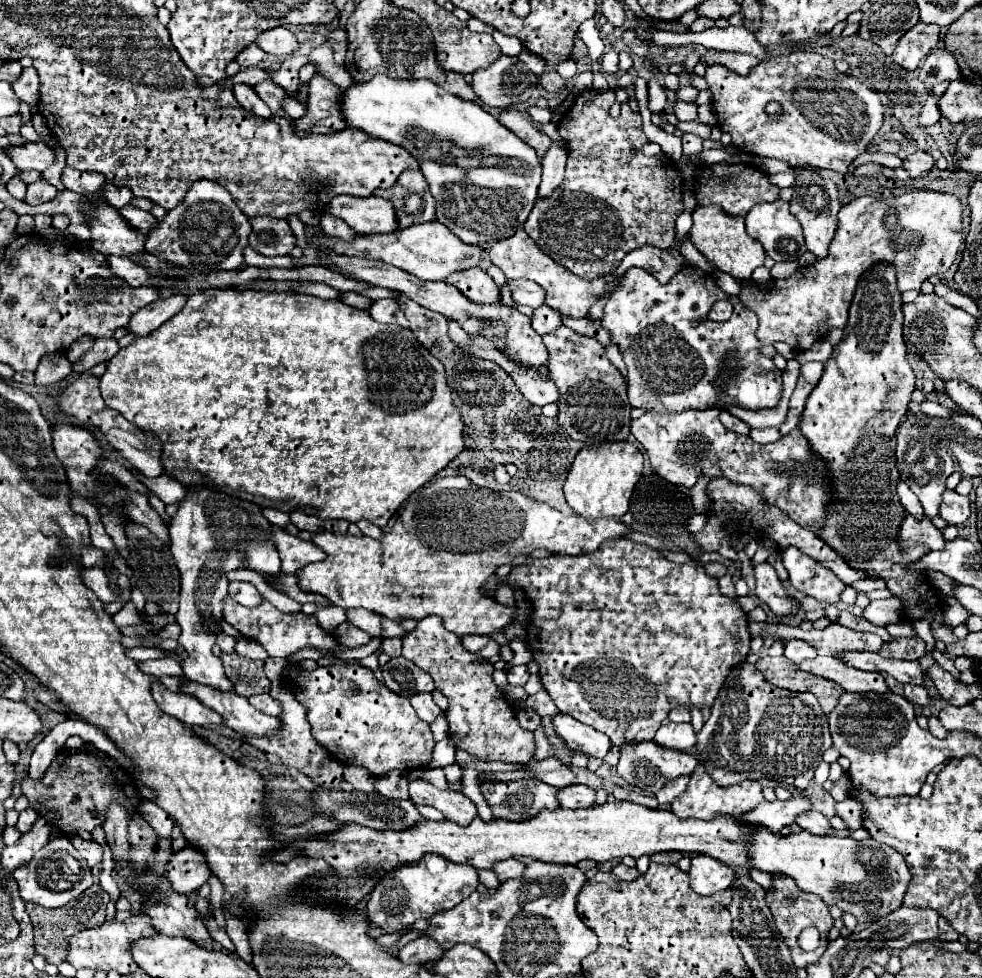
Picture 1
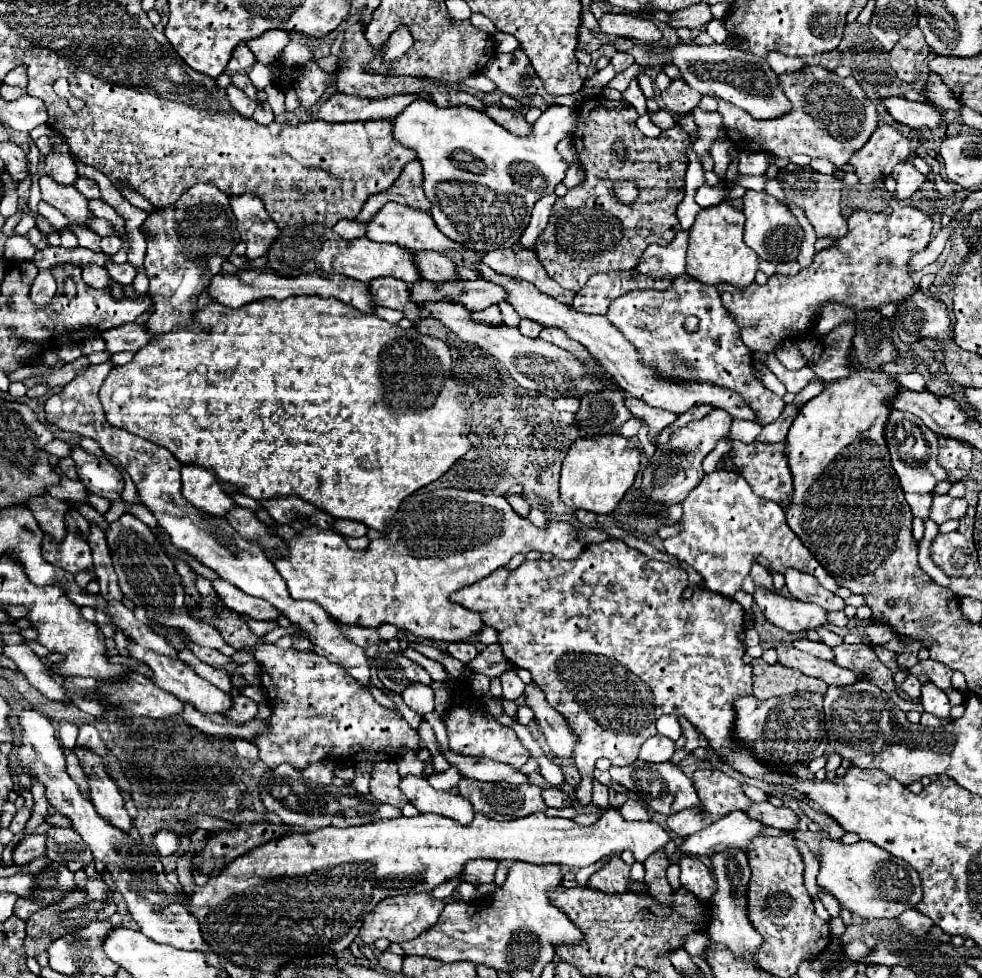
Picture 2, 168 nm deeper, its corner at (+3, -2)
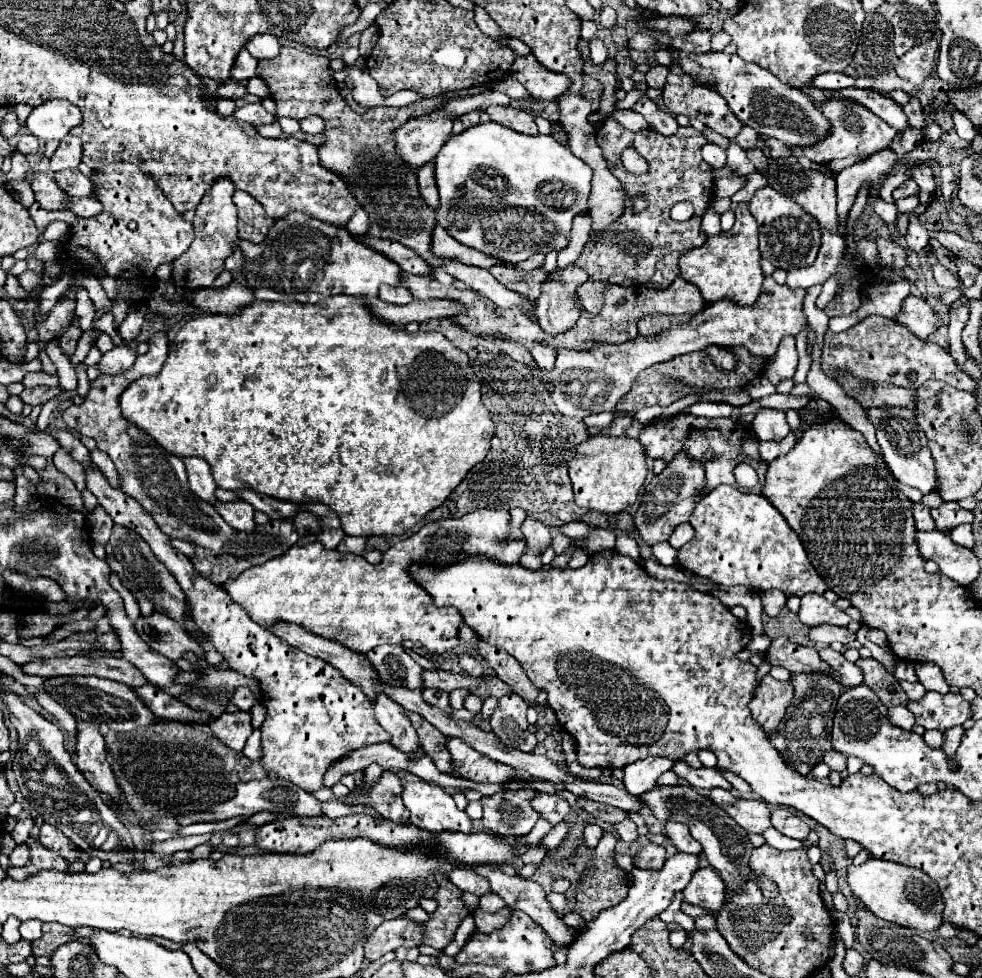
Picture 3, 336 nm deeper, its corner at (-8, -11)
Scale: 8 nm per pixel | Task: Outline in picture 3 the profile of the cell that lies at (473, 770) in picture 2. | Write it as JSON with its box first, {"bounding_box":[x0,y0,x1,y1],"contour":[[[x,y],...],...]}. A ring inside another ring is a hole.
{"bounding_box":[408,712,454,774],"contour":[[[408,712],[408,718],[420,736],[420,746],[424,748],[426,756],[432,758],[432,762],[436,764],[436,768],[440,772],[454,774],[452,760],[450,760],[450,754],[446,748],[446,736],[440,730],[436,730],[428,720],[424,720],[422,716],[418,716],[414,712]]]}

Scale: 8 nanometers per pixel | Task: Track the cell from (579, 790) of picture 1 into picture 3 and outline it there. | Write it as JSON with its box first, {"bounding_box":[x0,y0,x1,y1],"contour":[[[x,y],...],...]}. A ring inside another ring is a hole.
{"bounding_box":[532,794,570,826],"contour":[[[536,794],[532,798],[532,808],[552,826],[562,822],[570,814],[570,804],[558,794]]]}

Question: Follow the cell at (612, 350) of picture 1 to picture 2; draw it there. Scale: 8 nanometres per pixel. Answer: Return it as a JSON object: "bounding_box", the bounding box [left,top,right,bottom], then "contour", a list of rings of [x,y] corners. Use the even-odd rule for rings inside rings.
{"bounding_box":[625,395,675,439],"contour":[[[625,395],[625,405],[627,405],[627,409],[633,413],[633,415],[637,415],[637,417],[641,417],[647,425],[649,425],[649,429],[653,429],[653,431],[649,431],[649,437],[653,437],[655,439],[655,435],[657,435],[657,431],[661,431],[661,429],[665,429],[669,423],[673,423],[675,421],[675,413],[667,413],[667,411],[661,411],[661,409],[653,409],[653,407],[649,407],[647,403],[641,403],[639,399],[633,399],[631,395]]]}

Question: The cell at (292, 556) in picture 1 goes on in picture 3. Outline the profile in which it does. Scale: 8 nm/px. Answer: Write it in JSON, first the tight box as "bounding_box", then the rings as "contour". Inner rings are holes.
{"bounding_box":[214,500,254,532],"contour":[[[234,500],[234,502],[216,502],[214,504],[216,512],[234,528],[242,532],[252,532],[254,530],[254,508],[246,504],[244,500]]]}

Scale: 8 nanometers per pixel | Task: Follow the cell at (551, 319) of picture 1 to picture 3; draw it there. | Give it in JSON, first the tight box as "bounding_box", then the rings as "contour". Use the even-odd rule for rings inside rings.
{"bounding_box":[532,344,556,370],"contour":[[[532,344],[532,356],[536,360],[536,364],[544,370],[552,370],[554,368],[554,362],[556,362],[556,350],[554,348],[548,348],[544,344]]]}

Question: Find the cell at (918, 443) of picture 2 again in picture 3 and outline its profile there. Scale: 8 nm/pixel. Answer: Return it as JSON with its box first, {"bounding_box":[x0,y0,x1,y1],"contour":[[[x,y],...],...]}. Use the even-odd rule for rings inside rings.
{"bounding_box":[866,408,936,494],"contour":[[[868,408],[866,412],[870,424],[876,428],[876,438],[884,454],[884,462],[892,470],[894,478],[902,484],[908,484],[922,494],[934,492],[936,488],[936,470],[932,464],[932,454],[926,442],[924,432],[914,420],[912,410],[908,408]]]}

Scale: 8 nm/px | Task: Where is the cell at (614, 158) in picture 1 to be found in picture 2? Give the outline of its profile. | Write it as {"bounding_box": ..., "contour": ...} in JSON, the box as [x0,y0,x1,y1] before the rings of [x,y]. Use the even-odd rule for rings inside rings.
{"bounding_box":[535,97,689,291],"contour":[[[587,97],[587,99],[583,99],[583,101],[577,105],[577,107],[579,107],[579,119],[577,119],[577,129],[575,129],[575,133],[573,133],[573,143],[575,143],[579,161],[581,161],[581,165],[583,165],[583,169],[585,169],[585,177],[583,177],[583,181],[581,181],[579,185],[571,187],[571,189],[565,193],[565,197],[561,197],[561,199],[555,201],[553,211],[551,211],[551,217],[549,217],[549,223],[547,223],[547,227],[545,227],[545,233],[541,233],[541,235],[537,237],[537,247],[535,247],[535,253],[537,253],[539,261],[541,261],[541,265],[545,267],[545,271],[547,271],[561,287],[571,289],[571,291],[579,291],[579,289],[585,285],[585,281],[587,281],[591,275],[595,275],[595,273],[621,271],[621,269],[635,269],[635,265],[639,263],[639,257],[643,255],[643,251],[645,251],[647,245],[651,245],[651,243],[669,245],[669,243],[675,239],[675,233],[681,229],[681,227],[679,227],[679,219],[677,219],[677,215],[675,215],[675,207],[679,205],[679,201],[681,201],[683,195],[685,195],[685,169],[687,169],[687,153],[685,153],[685,149],[687,149],[687,143],[689,143],[689,135],[687,135],[679,125],[675,125],[673,129],[663,131],[663,133],[669,133],[669,137],[667,137],[667,135],[661,135],[661,137],[649,139],[649,137],[645,137],[645,135],[637,129],[637,125],[635,125],[635,121],[637,121],[637,111],[635,111],[631,105],[617,105],[617,107],[611,107],[611,109],[605,107],[605,105],[607,105],[607,101],[605,101],[603,97]],[[615,143],[623,143],[625,153],[627,153],[627,159],[621,159],[621,157],[615,153],[615,149],[613,149]],[[617,181],[635,181],[635,183],[637,183],[639,197],[637,197],[631,205],[625,205],[625,203],[621,203],[621,201],[617,199],[617,195],[615,195],[615,183],[617,183]]]}

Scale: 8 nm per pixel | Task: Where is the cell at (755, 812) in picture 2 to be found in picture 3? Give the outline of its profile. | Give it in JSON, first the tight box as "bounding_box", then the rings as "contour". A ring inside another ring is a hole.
{"bounding_box":[708,788,772,834],"contour":[[[712,788],[708,796],[716,804],[720,804],[720,808],[724,812],[728,812],[728,816],[732,816],[732,820],[736,820],[736,824],[740,824],[746,832],[762,834],[766,828],[772,826],[770,824],[770,810],[764,802],[734,798],[732,792],[722,790],[722,788]]]}

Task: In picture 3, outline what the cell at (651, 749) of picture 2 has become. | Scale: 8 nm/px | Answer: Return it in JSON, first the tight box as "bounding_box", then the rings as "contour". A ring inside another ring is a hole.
{"bounding_box":[624,756,674,796],"contour":[[[650,756],[644,760],[638,760],[636,764],[628,764],[628,768],[624,768],[624,788],[634,794],[640,796],[648,790],[654,788],[656,780],[660,774],[664,774],[666,770],[670,770],[674,766],[672,760],[668,758],[658,758],[658,756]]]}

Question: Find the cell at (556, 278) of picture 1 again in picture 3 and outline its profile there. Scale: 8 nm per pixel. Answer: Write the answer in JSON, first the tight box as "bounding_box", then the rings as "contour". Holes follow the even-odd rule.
{"bounding_box":[490,266,546,300],"contour":[[[492,266],[490,274],[504,284],[508,290],[520,292],[522,296],[528,296],[532,300],[536,300],[540,296],[540,286],[546,282],[546,272],[540,270],[532,270],[532,272],[518,272],[514,268],[506,268],[506,266]]]}

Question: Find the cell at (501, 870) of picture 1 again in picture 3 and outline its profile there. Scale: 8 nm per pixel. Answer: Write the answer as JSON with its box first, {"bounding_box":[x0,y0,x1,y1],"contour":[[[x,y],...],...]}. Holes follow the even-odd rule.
{"bounding_box":[448,868,490,896],"contour":[[[454,868],[452,872],[448,872],[448,878],[464,892],[472,892],[476,896],[482,896],[482,894],[490,892],[488,880],[484,880],[482,876],[478,876],[472,870],[466,870],[466,868]]]}

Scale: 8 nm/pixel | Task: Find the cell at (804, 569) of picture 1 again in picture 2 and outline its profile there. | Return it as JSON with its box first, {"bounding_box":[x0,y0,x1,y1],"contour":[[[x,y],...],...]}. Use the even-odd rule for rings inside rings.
{"bounding_box":[785,569,845,611],"contour":[[[789,569],[789,571],[785,571],[785,581],[787,581],[789,593],[799,601],[817,603],[825,611],[839,611],[845,607],[845,601],[841,597],[837,597],[835,593],[821,587],[821,583],[817,583],[817,579],[809,573]]]}

